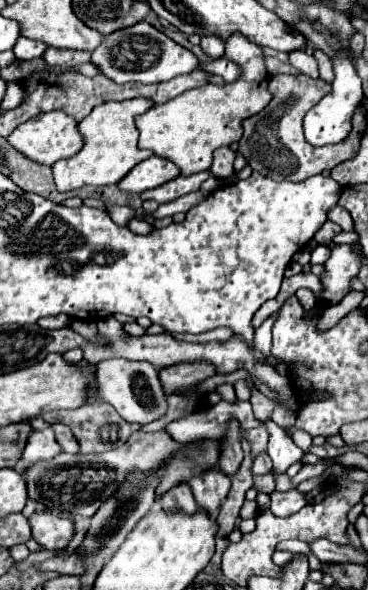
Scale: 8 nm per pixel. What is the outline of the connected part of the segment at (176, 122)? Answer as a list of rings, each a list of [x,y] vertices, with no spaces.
[[[233,33],[225,43],[225,57],[239,63],[243,75],[235,83],[223,87],[207,83],[185,91],[181,97],[173,97],[169,103],[153,105],[143,115],[135,117],[135,125],[141,133],[139,149],[149,149],[157,157],[173,161],[181,175],[193,175],[211,167],[211,155],[223,145],[231,145],[241,139],[241,121],[259,113],[269,101],[271,93],[267,91],[269,73],[263,65],[263,51],[259,45],[253,45],[241,33]]]

